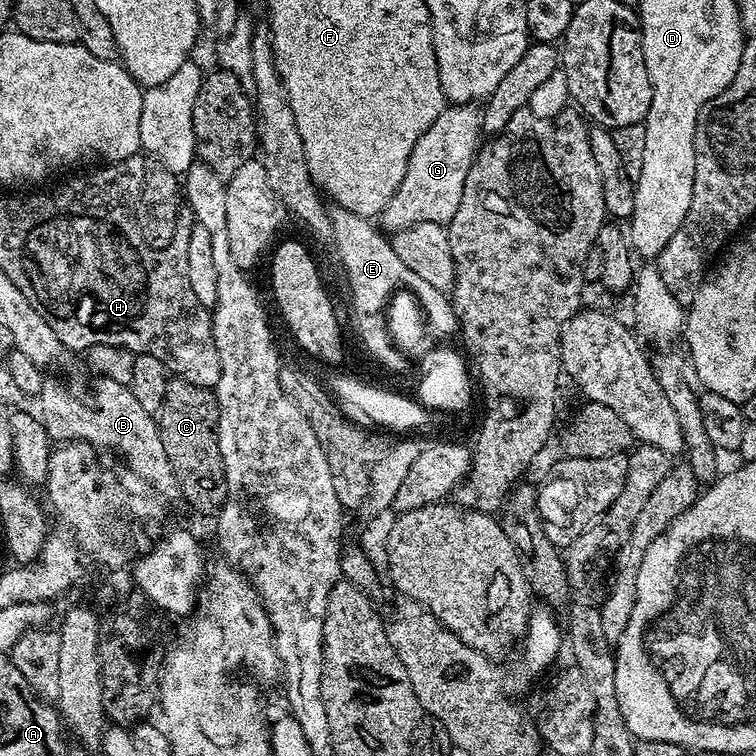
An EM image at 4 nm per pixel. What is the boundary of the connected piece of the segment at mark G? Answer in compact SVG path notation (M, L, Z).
M473 105L445 106L438 118L434 118L430 130L426 130L426 134L414 142L406 174L390 202L379 214L381 229L395 234L422 222L447 225L458 210L466 176L481 143L480 136L482 137L482 116Z

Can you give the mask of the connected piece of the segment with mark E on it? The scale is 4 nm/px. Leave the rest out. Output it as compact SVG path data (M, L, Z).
M333 207L330 212L332 218L331 239L336 240L336 252L340 255L340 264L344 267L344 272L348 275L348 288L352 291L352 308L356 311L356 328L360 331L360 336L364 341L363 347L376 348L376 352L384 352L384 340L380 336L387 336L389 332L380 332L380 319L386 316L388 301L392 293L397 288L408 288L419 300L419 307L423 309L426 317L426 324L429 329L437 336L448 336L451 332L455 333L458 328L458 317L455 308L452 307L452 301L442 290L430 286L430 282L418 278L398 254L394 254L391 239L371 219L354 214L345 208Z

